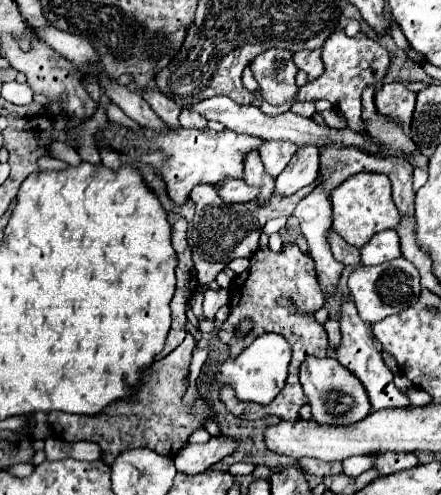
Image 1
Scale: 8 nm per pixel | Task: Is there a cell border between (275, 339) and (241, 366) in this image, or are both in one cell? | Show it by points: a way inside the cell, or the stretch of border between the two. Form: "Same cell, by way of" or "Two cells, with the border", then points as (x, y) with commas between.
Same cell, by way of (258, 354)

